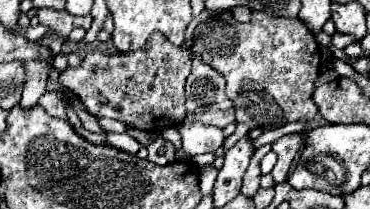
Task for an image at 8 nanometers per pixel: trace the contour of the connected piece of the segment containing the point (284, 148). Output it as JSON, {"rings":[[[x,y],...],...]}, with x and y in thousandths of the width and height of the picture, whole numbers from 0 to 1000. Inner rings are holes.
{"rings":[[[789,636],[789,646],[768,646],[751,675],[735,684],[735,722],[751,742],[751,780],[735,809],[735,847],[741,847],[741,885],[762,876],[773,856],[773,828],[789,789],[789,761],[800,751],[800,732],[811,722],[822,684],[822,656],[811,636]]]}

